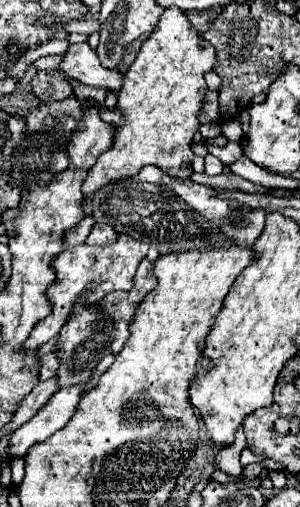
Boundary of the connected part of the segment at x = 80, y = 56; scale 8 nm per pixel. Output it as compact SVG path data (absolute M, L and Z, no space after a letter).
M88 44L68 46L68 50L62 54L62 62L58 68L64 76L88 86L104 86L110 90L120 90L122 86L120 72L104 68L96 56L96 50Z

